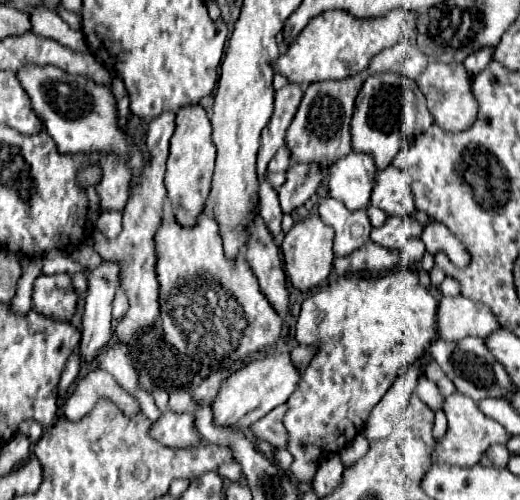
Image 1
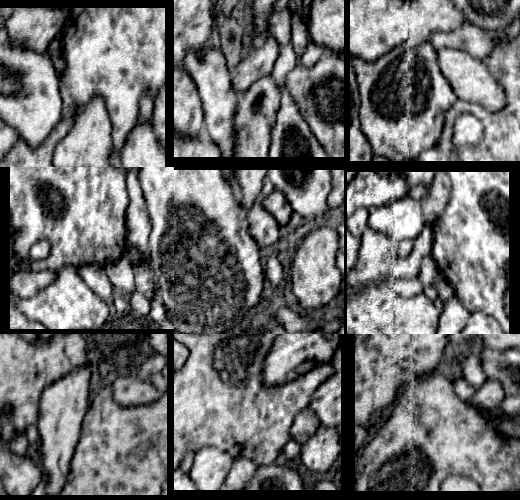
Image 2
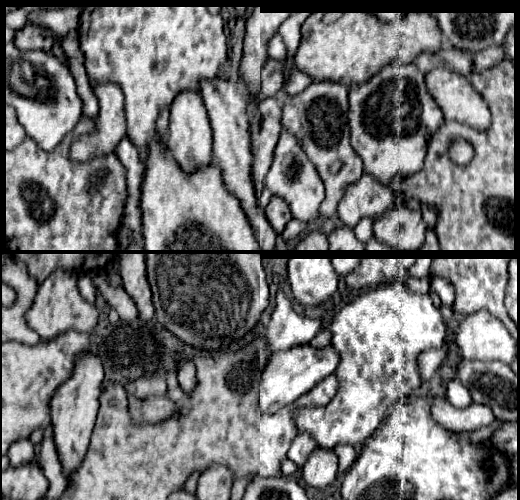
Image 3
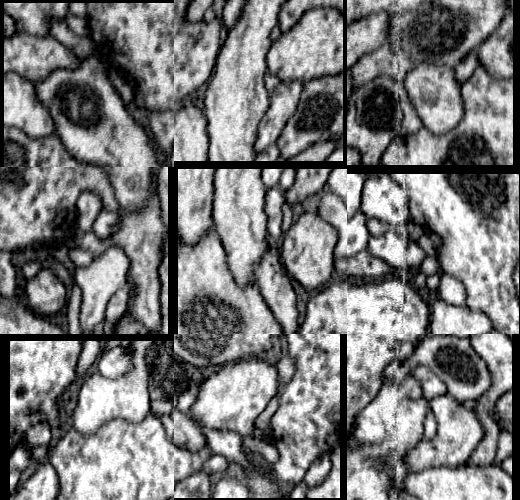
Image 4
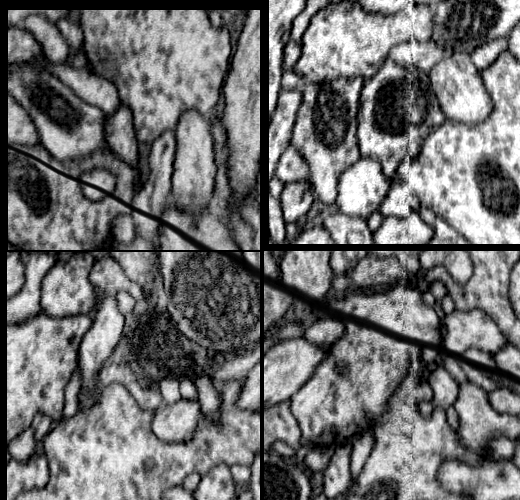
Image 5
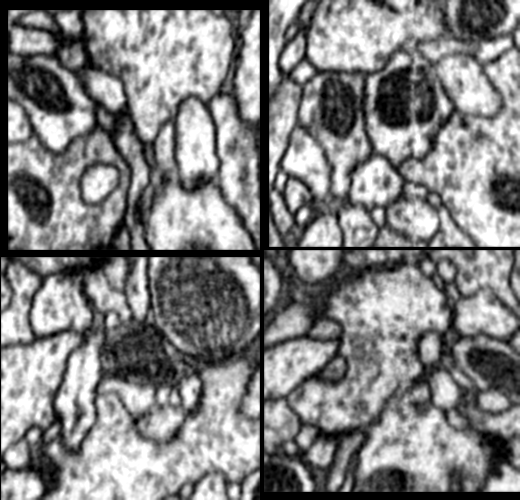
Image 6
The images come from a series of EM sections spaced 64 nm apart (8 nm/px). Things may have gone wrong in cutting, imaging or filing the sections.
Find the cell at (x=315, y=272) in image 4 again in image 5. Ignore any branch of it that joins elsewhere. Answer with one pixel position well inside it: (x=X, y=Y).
(x=306, y=277)

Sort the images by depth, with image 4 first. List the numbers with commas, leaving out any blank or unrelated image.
4, 1, 5, 6, 3, 2

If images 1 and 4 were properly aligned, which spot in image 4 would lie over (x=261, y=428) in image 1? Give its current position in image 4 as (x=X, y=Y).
(x=253, y=425)

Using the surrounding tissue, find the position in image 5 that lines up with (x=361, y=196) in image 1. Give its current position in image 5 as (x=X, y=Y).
(x=363, y=204)

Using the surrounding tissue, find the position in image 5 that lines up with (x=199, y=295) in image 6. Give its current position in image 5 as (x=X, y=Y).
(x=211, y=278)

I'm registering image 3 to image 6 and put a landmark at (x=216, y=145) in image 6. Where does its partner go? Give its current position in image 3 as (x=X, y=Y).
(x=213, y=143)

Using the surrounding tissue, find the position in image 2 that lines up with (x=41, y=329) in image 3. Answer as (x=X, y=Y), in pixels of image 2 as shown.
(x=48, y=321)

